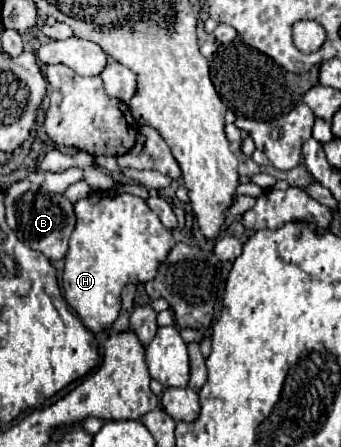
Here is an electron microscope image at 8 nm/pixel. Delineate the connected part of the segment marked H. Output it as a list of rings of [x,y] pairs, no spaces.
[[[94,192],[88,196],[88,200],[80,200],[74,204],[78,224],[76,230],[70,236],[70,246],[66,254],[66,264],[64,264],[64,276],[62,276],[62,286],[64,286],[64,296],[68,304],[74,308],[82,324],[92,332],[100,334],[106,332],[114,320],[120,314],[120,292],[124,284],[132,282],[148,282],[156,276],[164,256],[170,252],[174,238],[168,228],[160,222],[160,218],[144,204],[142,198],[130,196],[130,194],[104,194],[104,192]]]

